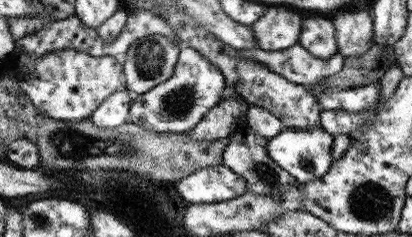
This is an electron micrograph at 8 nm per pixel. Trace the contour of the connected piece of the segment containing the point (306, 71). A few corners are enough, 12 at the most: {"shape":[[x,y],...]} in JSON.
{"shape":[[300,44],[239,50],[284,79],[309,86],[345,65],[339,51],[318,59]]}

